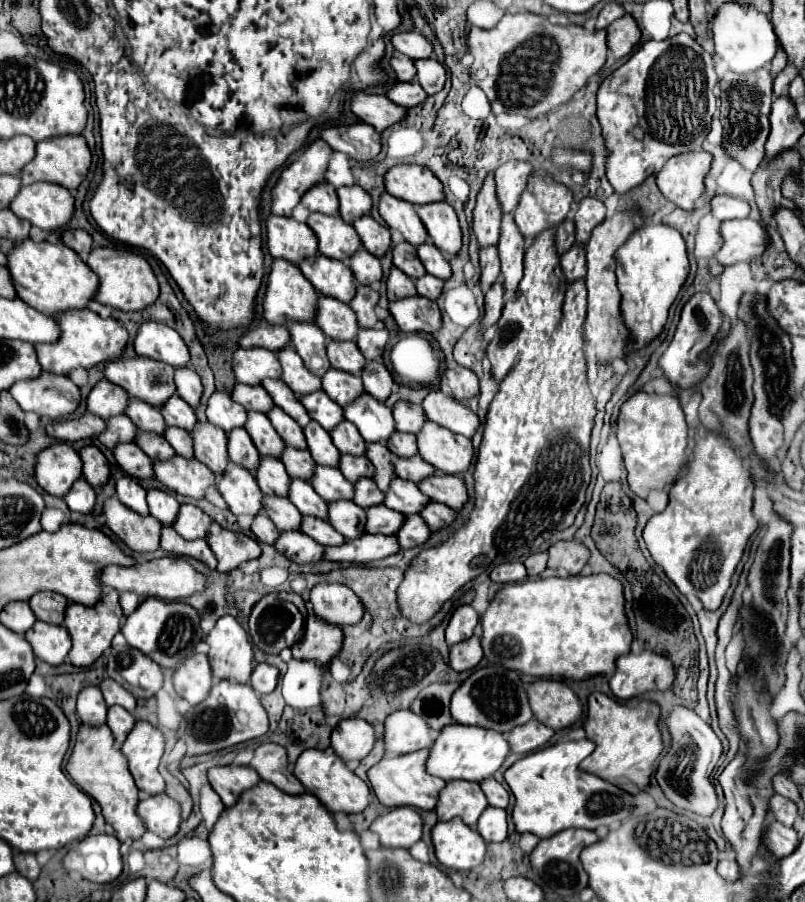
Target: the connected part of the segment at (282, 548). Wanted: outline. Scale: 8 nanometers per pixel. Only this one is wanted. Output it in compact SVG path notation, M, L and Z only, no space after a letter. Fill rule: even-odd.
M283 531L275 541L275 549L295 563L313 563L323 555L323 545L301 531Z

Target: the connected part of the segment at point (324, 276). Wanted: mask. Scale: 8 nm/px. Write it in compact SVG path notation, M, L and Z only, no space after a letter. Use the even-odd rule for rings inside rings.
M317 253L313 257L303 259L299 263L299 269L313 283L313 287L319 293L335 297L343 303L349 303L353 299L353 295L355 295L353 273L345 263Z

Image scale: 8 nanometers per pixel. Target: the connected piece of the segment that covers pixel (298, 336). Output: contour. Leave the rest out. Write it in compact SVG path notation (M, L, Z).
M285 321L285 327L291 335L293 349L301 355L305 367L317 375L323 377L323 373L331 367L325 355L325 335L315 323L295 323Z

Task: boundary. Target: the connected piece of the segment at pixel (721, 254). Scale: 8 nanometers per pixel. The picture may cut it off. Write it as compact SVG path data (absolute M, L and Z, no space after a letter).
M735 219L723 221L721 229L723 245L715 253L715 261L723 267L729 267L737 261L753 259L761 255L767 247L767 231L761 223L753 219Z

